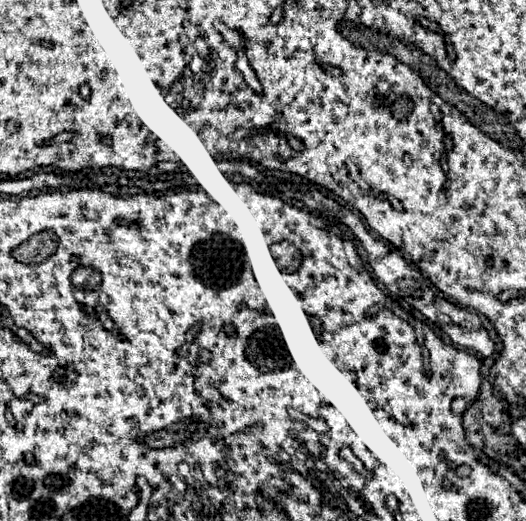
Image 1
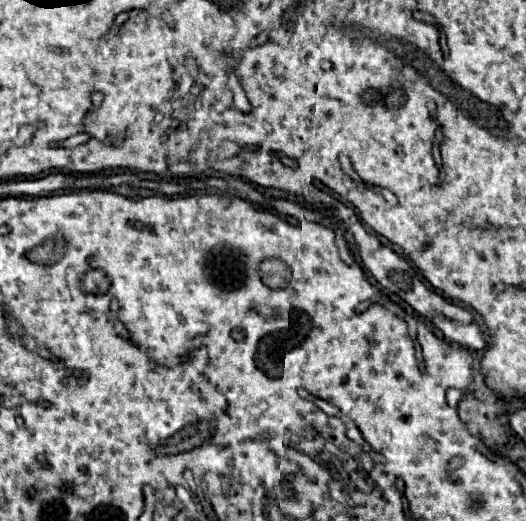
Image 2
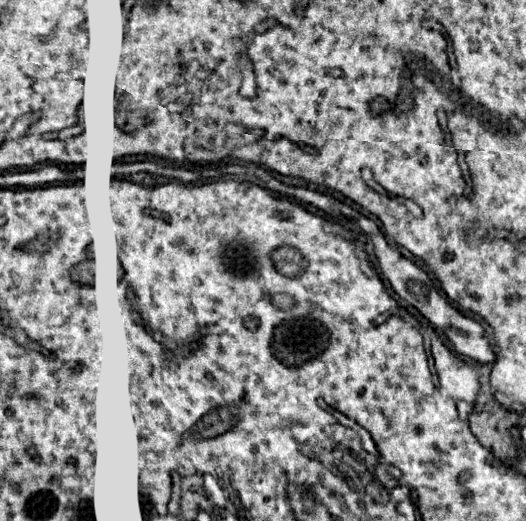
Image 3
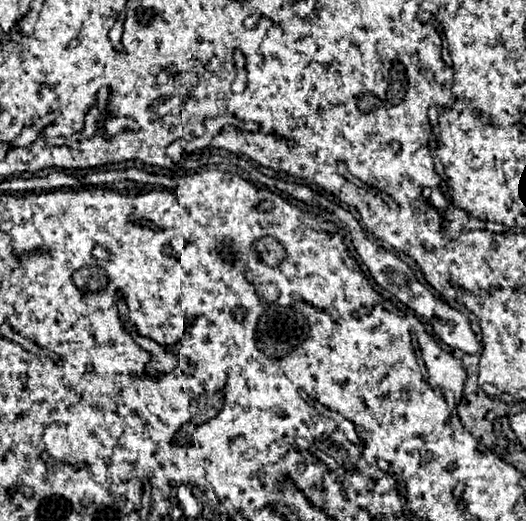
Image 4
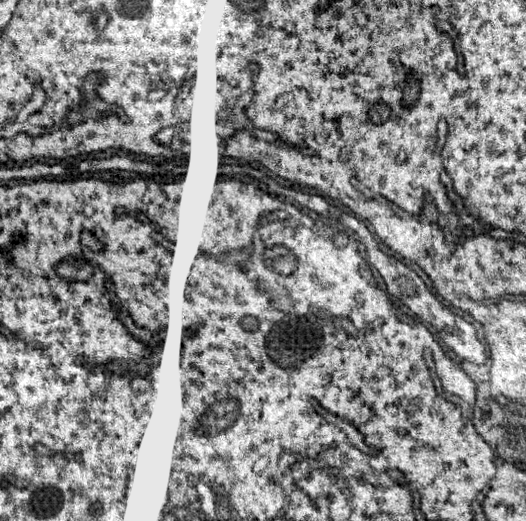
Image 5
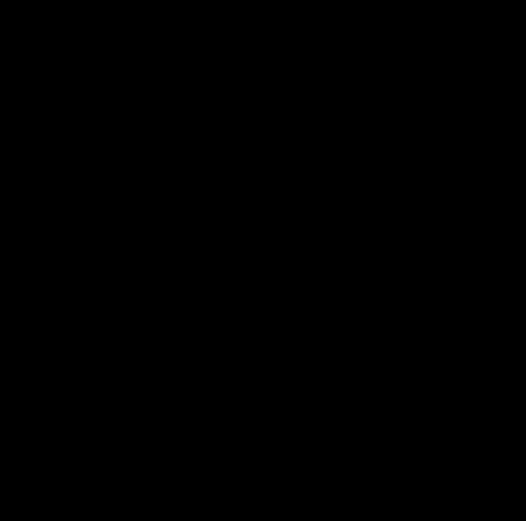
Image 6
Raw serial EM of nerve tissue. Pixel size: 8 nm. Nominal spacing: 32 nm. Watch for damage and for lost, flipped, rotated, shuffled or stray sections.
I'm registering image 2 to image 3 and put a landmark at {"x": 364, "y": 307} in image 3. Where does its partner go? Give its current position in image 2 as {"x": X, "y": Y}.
{"x": 346, "y": 295}

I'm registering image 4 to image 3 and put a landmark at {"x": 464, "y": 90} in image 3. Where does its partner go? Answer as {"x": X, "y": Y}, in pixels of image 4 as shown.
{"x": 456, "y": 85}

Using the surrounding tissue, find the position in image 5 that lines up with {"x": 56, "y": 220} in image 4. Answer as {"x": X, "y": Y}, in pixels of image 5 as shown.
{"x": 42, "y": 209}

